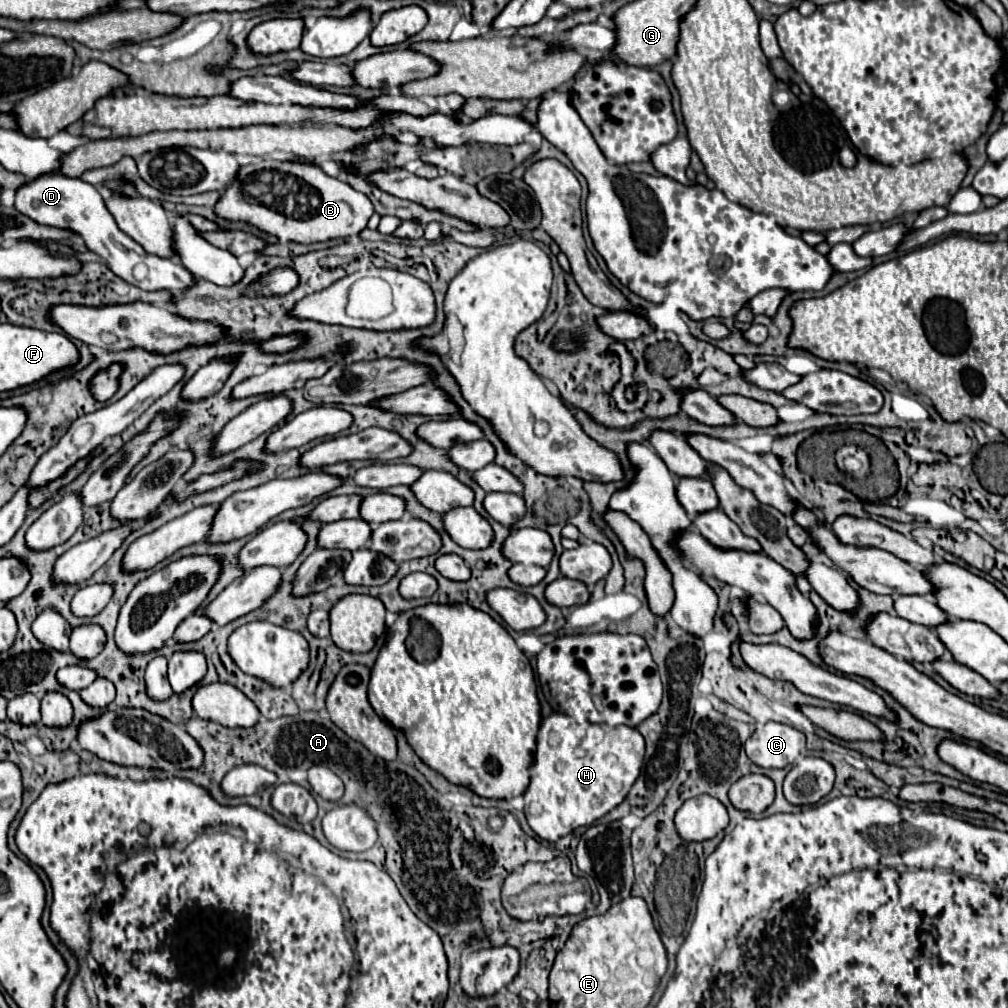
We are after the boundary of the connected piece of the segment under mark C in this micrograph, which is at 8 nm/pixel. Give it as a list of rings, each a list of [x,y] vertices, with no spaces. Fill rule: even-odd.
[[[770,721],[752,733],[752,737],[744,743],[744,751],[758,767],[784,769],[794,763],[804,745],[806,737],[802,731]]]

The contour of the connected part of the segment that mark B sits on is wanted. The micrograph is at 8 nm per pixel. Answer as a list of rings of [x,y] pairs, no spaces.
[[[268,159],[240,167],[234,183],[230,183],[218,197],[214,213],[226,221],[254,225],[276,239],[308,245],[358,235],[374,213],[374,207],[364,193],[326,175],[316,165]]]

